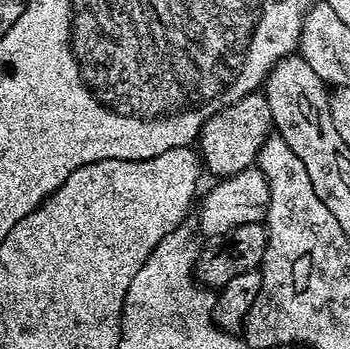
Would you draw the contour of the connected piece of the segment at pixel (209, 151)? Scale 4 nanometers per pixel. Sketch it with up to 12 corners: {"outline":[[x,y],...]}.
{"outline":[[263,92],[219,109],[200,128],[213,178],[253,168],[273,128]]}

